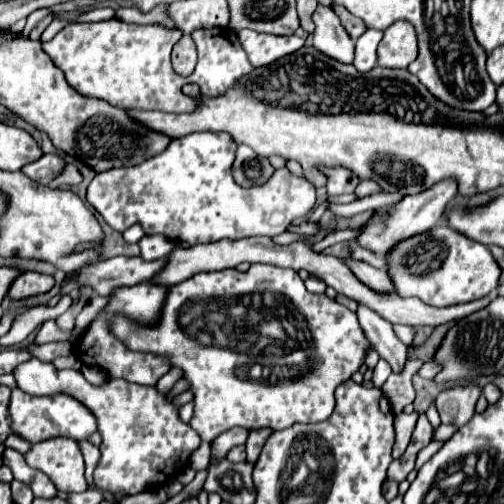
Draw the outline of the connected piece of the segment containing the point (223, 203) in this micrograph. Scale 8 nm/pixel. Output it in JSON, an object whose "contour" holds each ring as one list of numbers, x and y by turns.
{"contour":[[192,133,180,139,172,139,168,149,148,163,136,167,120,167,112,171,98,173,88,185,88,203,104,217,104,221,114,231,126,231,128,227,140,223,146,235,164,235,170,241,178,243,212,243,218,239,240,239,252,235,274,237,284,233,294,219,304,219,310,215,316,203,314,185,304,177,292,175,286,167,276,169,272,179,262,187,244,189,232,179,232,163,236,155,236,141,232,135,216,133]]}

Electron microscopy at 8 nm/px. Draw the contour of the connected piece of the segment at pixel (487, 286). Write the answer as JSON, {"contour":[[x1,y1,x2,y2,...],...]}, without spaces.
{"contour":[[434,227,418,239,400,243,390,259,388,273,402,297,418,297,432,307,470,303,482,297,494,297,500,285,500,267,492,253,452,227]]}

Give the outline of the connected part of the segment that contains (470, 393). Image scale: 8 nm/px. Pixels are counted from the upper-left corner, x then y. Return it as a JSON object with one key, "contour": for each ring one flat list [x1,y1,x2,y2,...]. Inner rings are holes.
{"contour":[[458,385,448,391,442,391,436,397,436,409,440,413,440,419,456,427,468,423,474,415,474,407,480,397,480,391,482,389,478,385,464,385,464,387]]}

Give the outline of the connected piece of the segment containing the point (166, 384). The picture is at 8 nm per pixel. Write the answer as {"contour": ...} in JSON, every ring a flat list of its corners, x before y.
{"contour":[[172,369,172,371,168,371,164,377,160,377,160,381,156,383,156,389,158,389,160,393,168,393,168,391,176,385,178,379,180,379,180,371]]}

